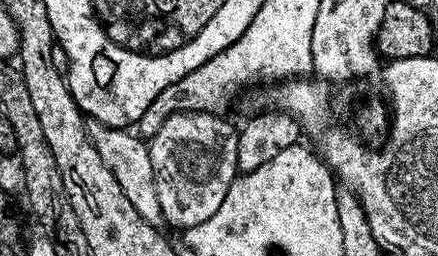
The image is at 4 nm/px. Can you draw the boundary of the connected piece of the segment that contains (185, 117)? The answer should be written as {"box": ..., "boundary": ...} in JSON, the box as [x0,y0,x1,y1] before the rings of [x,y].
{"box":[148,112,240,230],"boundary":[[[174,112],[162,122],[158,132],[152,136],[148,144],[148,153],[150,154],[150,162],[154,166],[154,182],[158,186],[158,204],[162,206],[162,214],[167,225],[173,224],[177,230],[193,228],[202,222],[206,222],[206,218],[214,218],[214,214],[218,210],[218,206],[222,206],[222,198],[226,198],[226,190],[230,190],[230,186],[235,182],[238,175],[238,138],[240,133],[237,125],[232,125],[230,121],[223,115],[216,115],[210,112]]]}

